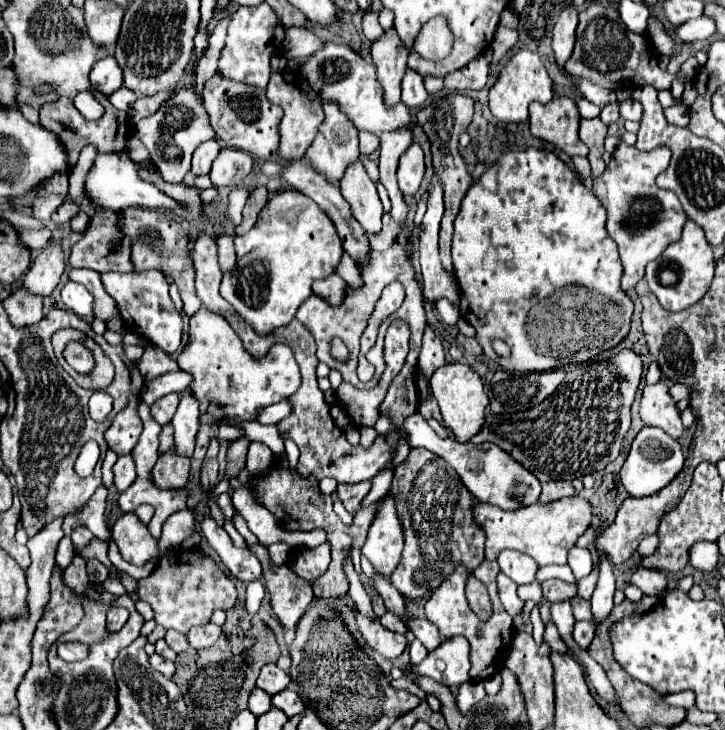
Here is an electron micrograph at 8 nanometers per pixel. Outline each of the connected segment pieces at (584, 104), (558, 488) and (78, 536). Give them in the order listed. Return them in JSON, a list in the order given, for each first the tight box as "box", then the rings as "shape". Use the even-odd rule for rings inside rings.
[{"box":[575,98,601,118],"shape":[[[577,98],[575,104],[577,104],[577,110],[579,110],[579,114],[581,114],[583,118],[595,118],[595,116],[599,116],[599,112],[601,112],[601,108],[599,108],[597,104],[589,102],[587,98]]]},{"box":[539,482,575,504],"shape":[[[547,482],[547,484],[543,484],[543,492],[541,492],[539,502],[545,504],[545,502],[553,502],[553,500],[559,500],[565,496],[575,496],[571,482]]]},{"box":[71,526,93,546],"shape":[[[77,526],[77,528],[73,530],[73,534],[71,534],[71,540],[73,540],[75,546],[85,546],[85,544],[89,544],[91,538],[93,538],[93,534],[91,534],[91,530],[85,528],[85,526]]]}]

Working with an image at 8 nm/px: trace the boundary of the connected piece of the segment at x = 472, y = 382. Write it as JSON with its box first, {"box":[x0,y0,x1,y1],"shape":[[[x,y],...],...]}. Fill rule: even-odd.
{"box":[429,364,489,444],"shape":[[[445,364],[439,370],[435,370],[429,386],[431,386],[431,394],[439,402],[445,426],[453,432],[453,436],[459,444],[469,442],[477,432],[481,432],[481,428],[485,424],[485,416],[487,416],[485,410],[489,406],[489,398],[483,390],[483,382],[481,382],[479,374],[473,368],[469,368],[465,364]]]}

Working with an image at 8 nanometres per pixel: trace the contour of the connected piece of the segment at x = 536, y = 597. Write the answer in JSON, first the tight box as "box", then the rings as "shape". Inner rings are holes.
{"box":[517,581,544,604],"shape":[[[537,581],[530,584],[519,585],[517,594],[523,601],[532,600],[537,604],[544,601],[540,583]]]}

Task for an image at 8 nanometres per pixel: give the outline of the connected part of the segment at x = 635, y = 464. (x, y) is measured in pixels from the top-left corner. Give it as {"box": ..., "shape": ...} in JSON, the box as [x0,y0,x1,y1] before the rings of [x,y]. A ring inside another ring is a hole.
{"box":[621,426,685,498],"shape":[[[645,426],[637,438],[631,444],[629,456],[621,468],[621,482],[625,486],[625,490],[635,496],[635,498],[643,498],[643,496],[651,496],[657,490],[665,488],[683,468],[685,456],[681,450],[681,444],[677,440],[673,440],[669,434],[665,434],[661,428],[649,428]]]}

